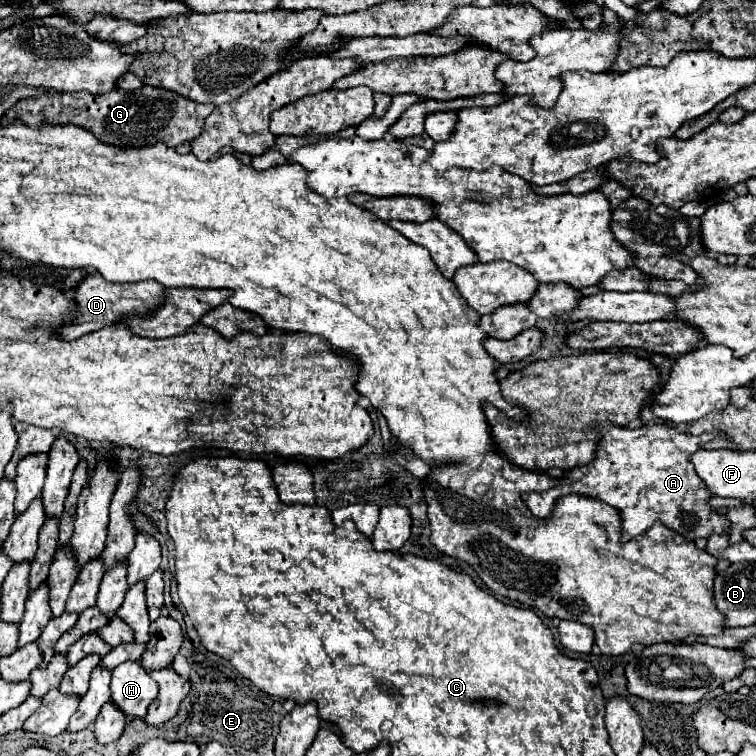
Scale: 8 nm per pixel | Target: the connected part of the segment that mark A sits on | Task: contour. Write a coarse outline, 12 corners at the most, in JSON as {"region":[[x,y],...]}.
{"region":[[667,424],[605,426],[595,458],[545,492],[619,510],[629,542],[655,522],[687,540],[727,532],[689,456]]}

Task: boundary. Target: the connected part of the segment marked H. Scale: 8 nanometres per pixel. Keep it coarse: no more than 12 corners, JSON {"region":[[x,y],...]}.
{"region":[[139,662],[119,664],[111,702],[143,718],[159,690]]}

